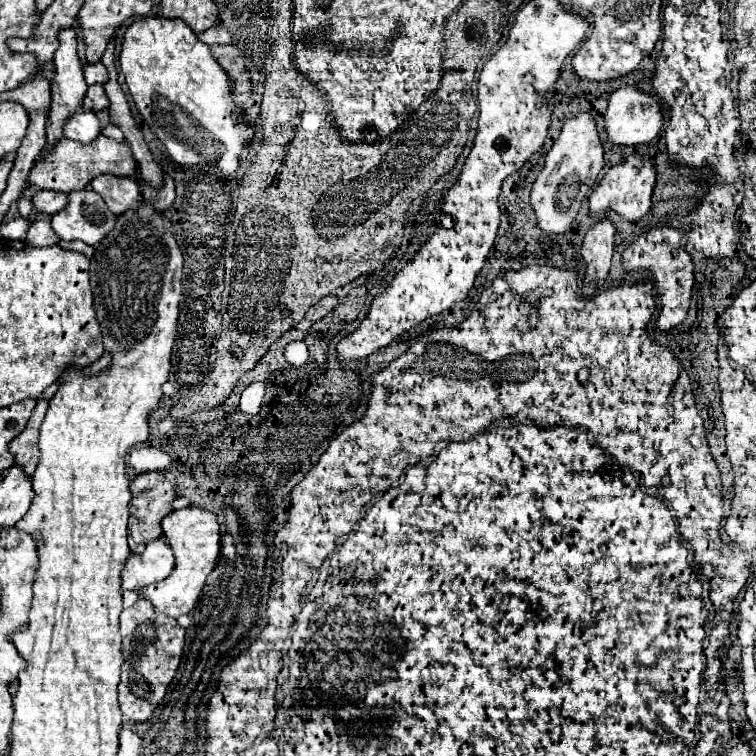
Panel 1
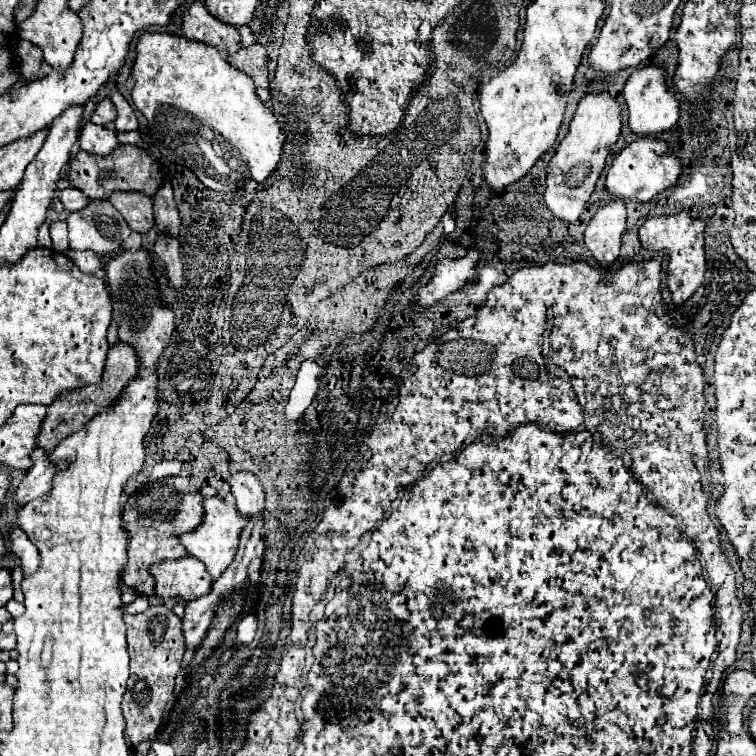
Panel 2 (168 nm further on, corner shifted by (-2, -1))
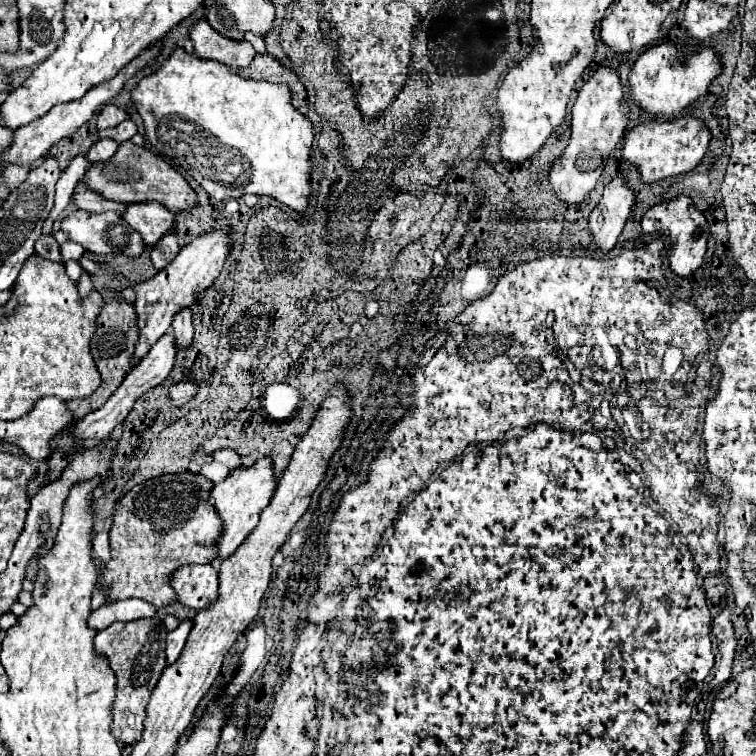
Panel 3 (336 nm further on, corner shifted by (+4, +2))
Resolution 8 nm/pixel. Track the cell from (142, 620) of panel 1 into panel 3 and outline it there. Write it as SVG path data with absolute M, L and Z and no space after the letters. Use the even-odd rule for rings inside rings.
M147 617L135 621L115 621L107 629L101 629L95 637L97 653L109 657L109 665L117 673L117 697L113 701L113 725L111 731L117 741L133 745L141 739L145 709L155 689L161 671L167 667L165 659L165 637L167 629L161 617Z

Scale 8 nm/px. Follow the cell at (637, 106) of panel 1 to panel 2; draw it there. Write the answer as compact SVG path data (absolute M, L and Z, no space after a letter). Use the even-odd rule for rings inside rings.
M649 64L645 68L635 70L625 84L623 96L627 102L629 126L635 134L657 136L657 134L669 130L671 126L675 126L679 120L679 100L675 98L675 92L671 92L667 86L667 72L663 66Z

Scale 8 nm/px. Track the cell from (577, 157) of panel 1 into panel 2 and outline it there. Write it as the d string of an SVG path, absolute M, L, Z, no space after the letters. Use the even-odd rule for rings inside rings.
M593 92L581 98L575 116L571 120L569 134L559 144L555 156L547 166L547 190L545 202L547 208L567 222L577 222L585 210L589 196L595 190L595 182L599 180L605 160L619 140L623 126L623 114L619 102L609 92Z

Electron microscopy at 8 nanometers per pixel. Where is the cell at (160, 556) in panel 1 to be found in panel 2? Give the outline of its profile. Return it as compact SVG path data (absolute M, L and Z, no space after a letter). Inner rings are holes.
M193 556L181 560L163 560L151 570L155 576L155 590L161 598L177 598L191 602L205 596L213 588L213 580L205 564Z

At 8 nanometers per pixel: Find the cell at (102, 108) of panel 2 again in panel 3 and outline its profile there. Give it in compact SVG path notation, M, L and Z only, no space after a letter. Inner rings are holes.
M109 103L97 115L97 129L103 131L103 129L109 129L109 127L115 127L115 125L119 125L125 119L127 119L127 113L121 107Z

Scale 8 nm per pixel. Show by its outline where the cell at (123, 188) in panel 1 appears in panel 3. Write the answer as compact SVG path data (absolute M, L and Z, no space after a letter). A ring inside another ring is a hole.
M153 201L147 203L127 203L123 219L143 237L143 241L151 247L155 245L167 231L175 229L175 215L167 211L163 205Z

